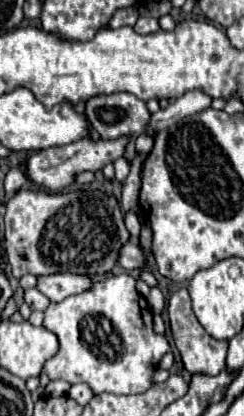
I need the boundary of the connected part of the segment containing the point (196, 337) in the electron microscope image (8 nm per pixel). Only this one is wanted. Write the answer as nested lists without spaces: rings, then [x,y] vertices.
[[[187,288],[177,290],[171,298],[169,298],[169,320],[171,320],[171,330],[173,330],[173,338],[177,344],[177,350],[183,358],[185,368],[191,374],[219,374],[221,370],[225,370],[225,356],[227,356],[227,342],[217,342],[215,338],[211,338],[205,328],[197,322],[193,310],[189,308],[189,292]]]

